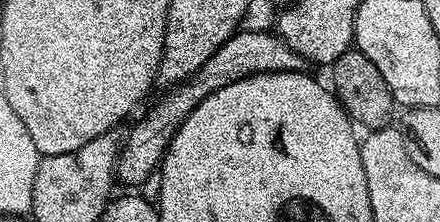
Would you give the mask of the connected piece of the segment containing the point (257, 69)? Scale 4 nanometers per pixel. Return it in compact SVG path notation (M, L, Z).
M238 29L233 37L228 38L217 51L203 64L203 68L187 82L181 82L172 90L166 91L163 101L152 112L142 116L129 134L124 135L117 155L115 178L118 183L126 182L126 187L137 188L140 182L154 177L165 156L166 148L177 135L177 129L187 120L187 116L209 94L219 88L227 88L227 84L235 84L239 80L247 80L256 74L271 72L287 72L288 70L304 71L307 63L300 54L286 44L276 33L268 34L265 30Z

